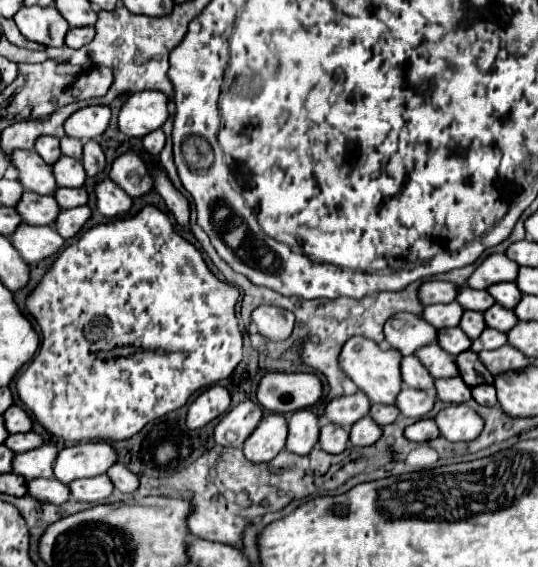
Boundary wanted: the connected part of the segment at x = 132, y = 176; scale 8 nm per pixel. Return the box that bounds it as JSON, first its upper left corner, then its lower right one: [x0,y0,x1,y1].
[110,153,152,197]

